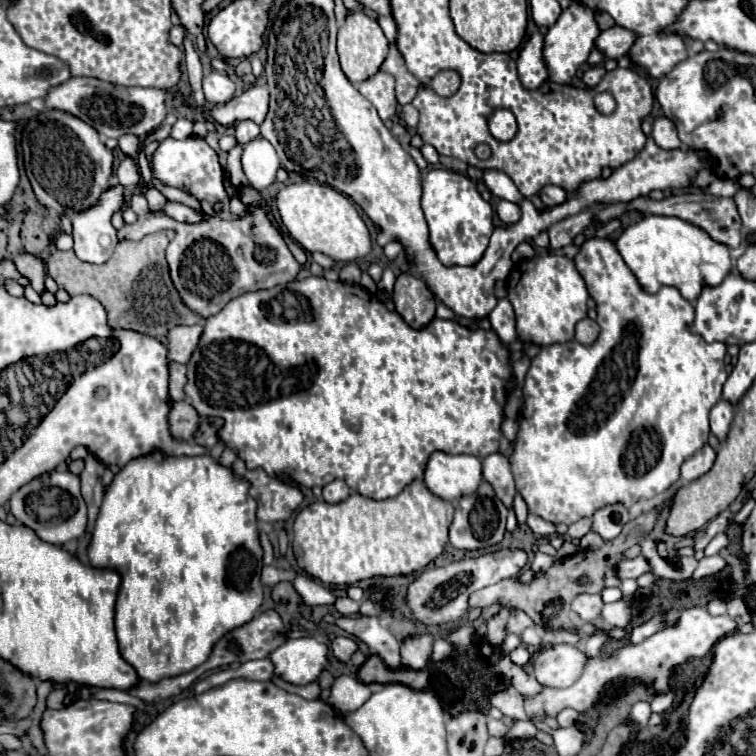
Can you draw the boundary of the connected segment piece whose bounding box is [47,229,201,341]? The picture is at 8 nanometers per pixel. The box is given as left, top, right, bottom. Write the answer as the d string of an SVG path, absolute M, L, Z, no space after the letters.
M159 231L145 235L141 241L121 241L115 247L115 257L105 265L85 265L73 257L73 251L55 251L47 263L49 277L69 295L91 295L103 303L111 329L135 331L141 335L165 341L165 333L175 325L195 325L201 321L181 305L181 297L169 281L165 247L175 237L175 231Z

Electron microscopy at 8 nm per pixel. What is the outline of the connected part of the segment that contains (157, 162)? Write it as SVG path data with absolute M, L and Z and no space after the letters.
M191 135L183 141L173 139L173 137L163 139L151 155L151 173L163 185L177 187L177 189L185 191L187 195L195 197L197 201L207 201L209 205L227 201L227 191L225 191L223 181L229 179L229 171L225 167L221 167L215 149L209 147L207 141L201 137Z

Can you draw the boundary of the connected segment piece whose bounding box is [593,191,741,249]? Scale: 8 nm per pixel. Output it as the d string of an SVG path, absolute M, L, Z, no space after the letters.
M701 191L697 193L683 193L683 195L671 195L665 197L663 201L653 201L649 199L649 195L631 199L627 203L611 203L603 209L597 209L593 215L593 221L609 221L613 217L621 217L627 211L641 211L643 215L673 215L673 217L681 217L685 221L693 221L695 225L701 225L715 241L721 241L725 245L729 245L731 249L735 249L741 243L741 223L739 223L739 211L737 205L733 201L733 197L715 197L715 195L705 195Z

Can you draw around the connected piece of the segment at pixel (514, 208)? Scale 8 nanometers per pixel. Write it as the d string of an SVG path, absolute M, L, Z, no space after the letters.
M501 199L495 209L497 209L499 219L503 223L507 223L507 225L509 223L517 223L519 217L521 217L521 207L517 203L513 203L513 201L507 201L507 199Z

